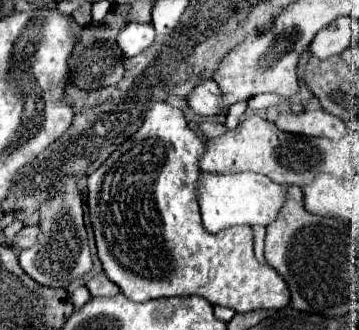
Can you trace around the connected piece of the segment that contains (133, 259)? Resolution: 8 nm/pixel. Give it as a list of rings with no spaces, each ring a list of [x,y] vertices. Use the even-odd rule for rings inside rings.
[[[157,102],[147,112],[143,126],[89,176],[87,206],[105,274],[135,302],[171,296],[201,296],[213,306],[227,306],[241,314],[285,308],[291,302],[289,288],[277,270],[255,258],[253,232],[249,226],[231,226],[221,234],[207,234],[203,230],[199,204],[195,200],[199,158],[203,152],[205,142],[189,130],[183,112],[169,102]]]

